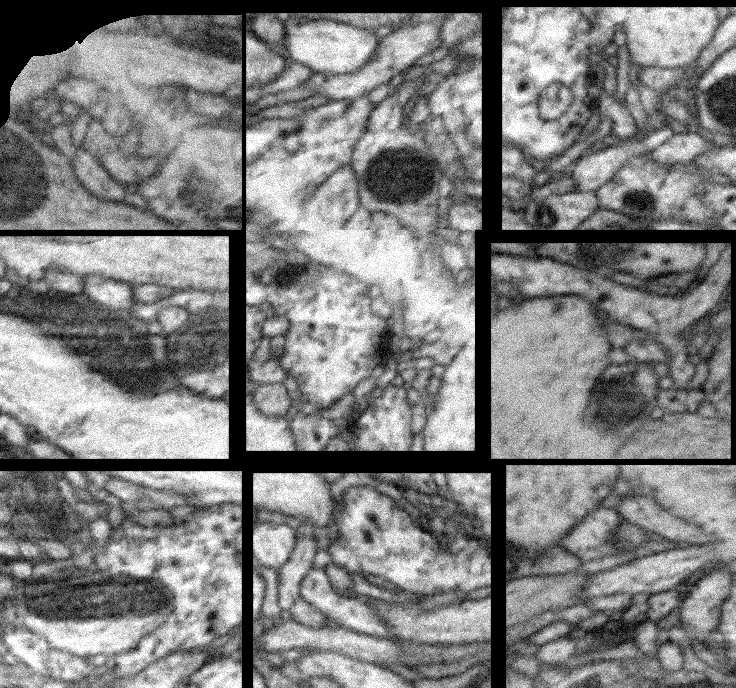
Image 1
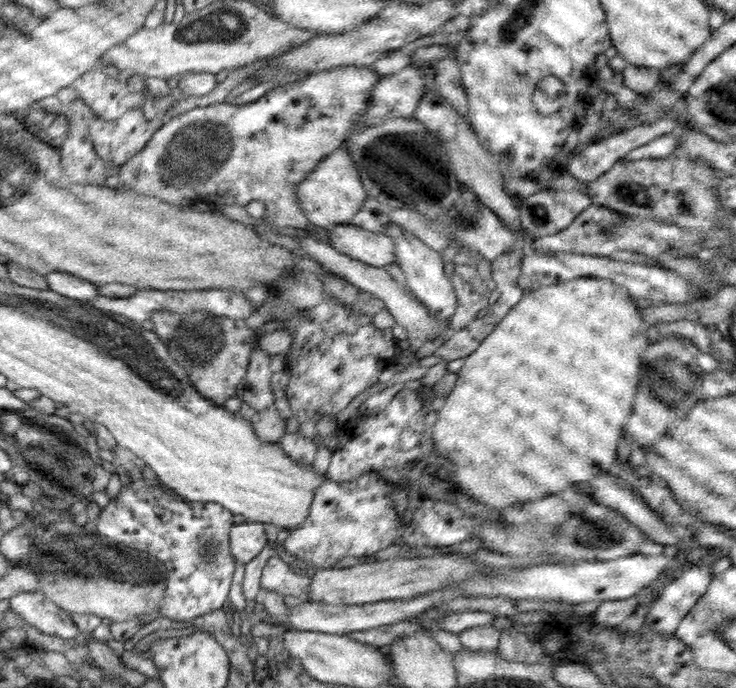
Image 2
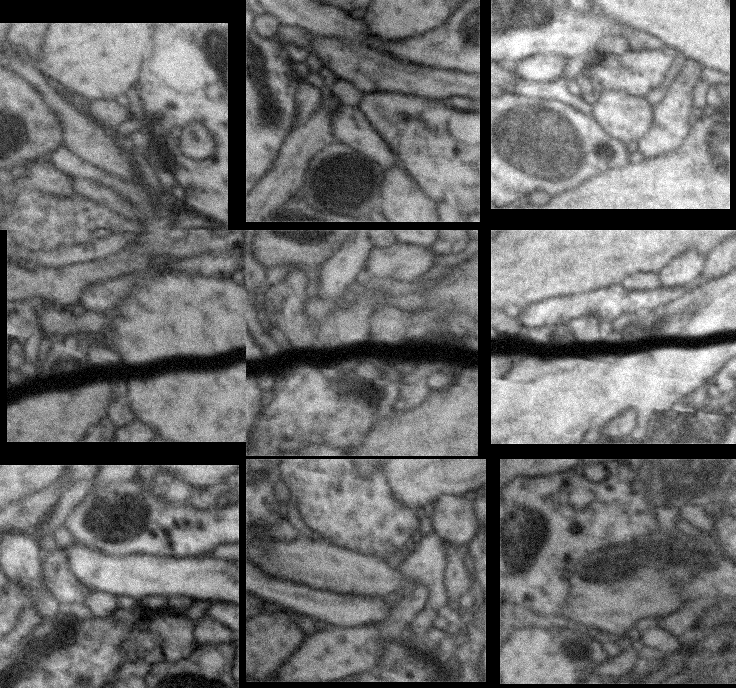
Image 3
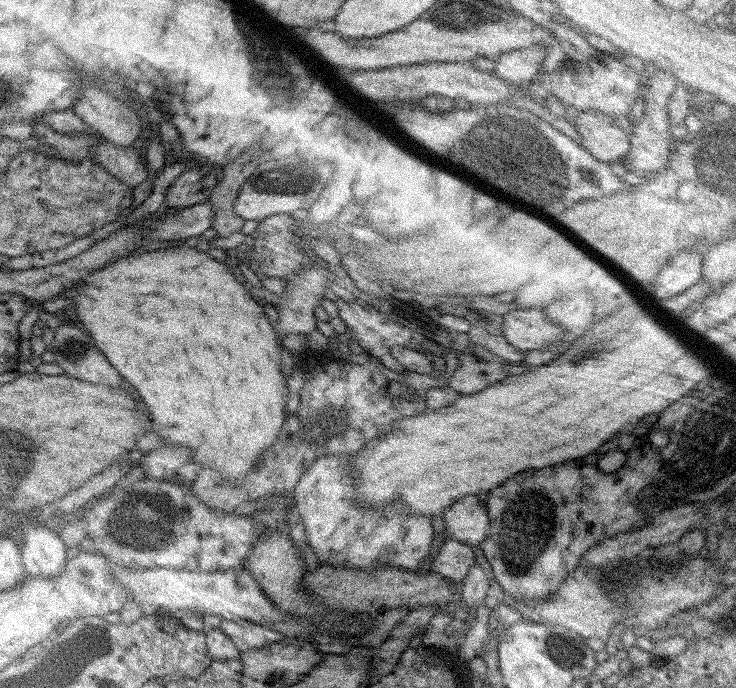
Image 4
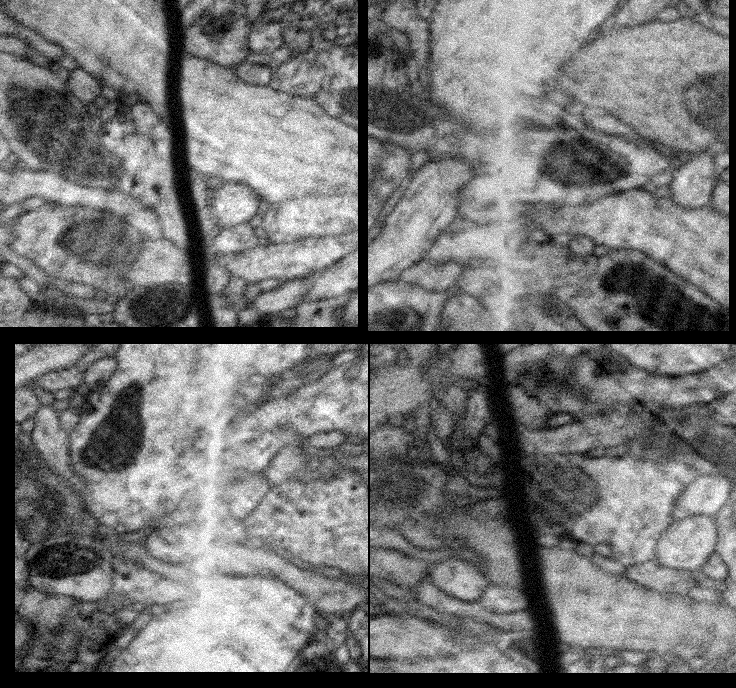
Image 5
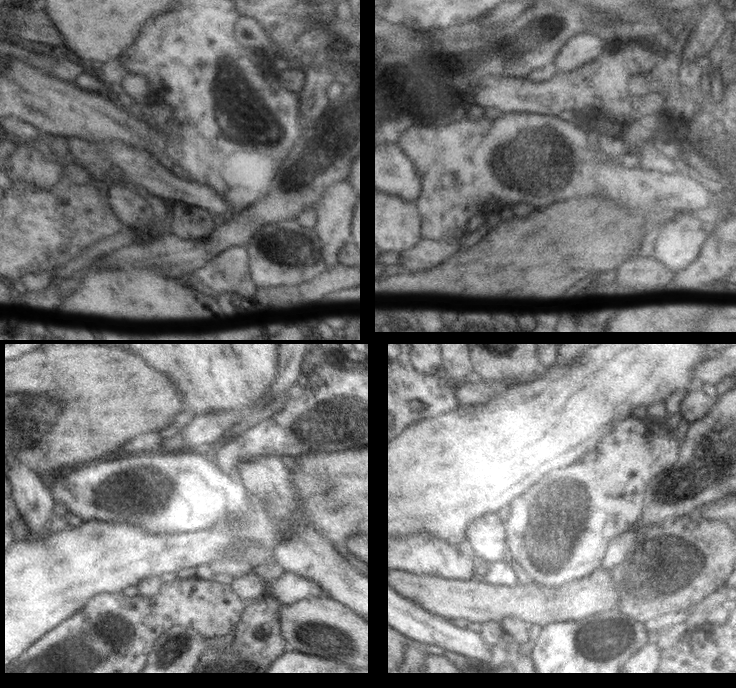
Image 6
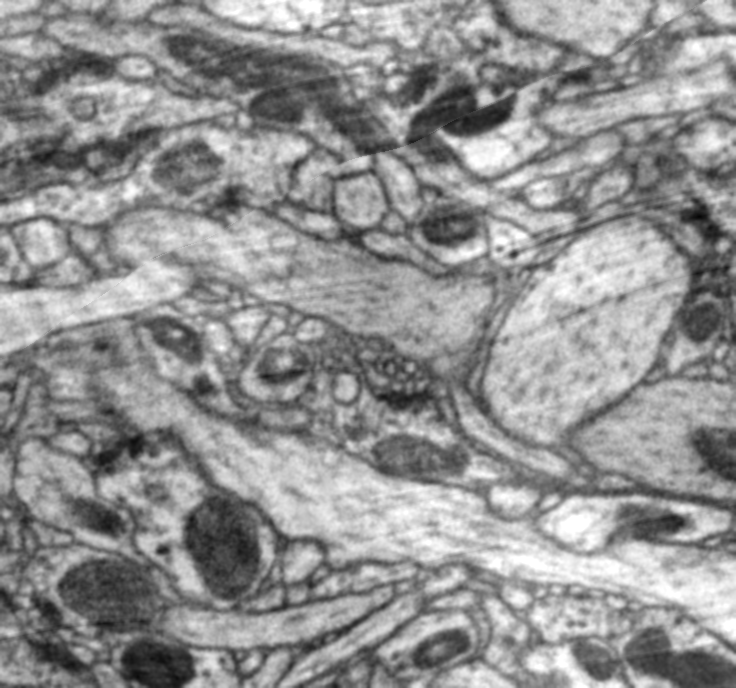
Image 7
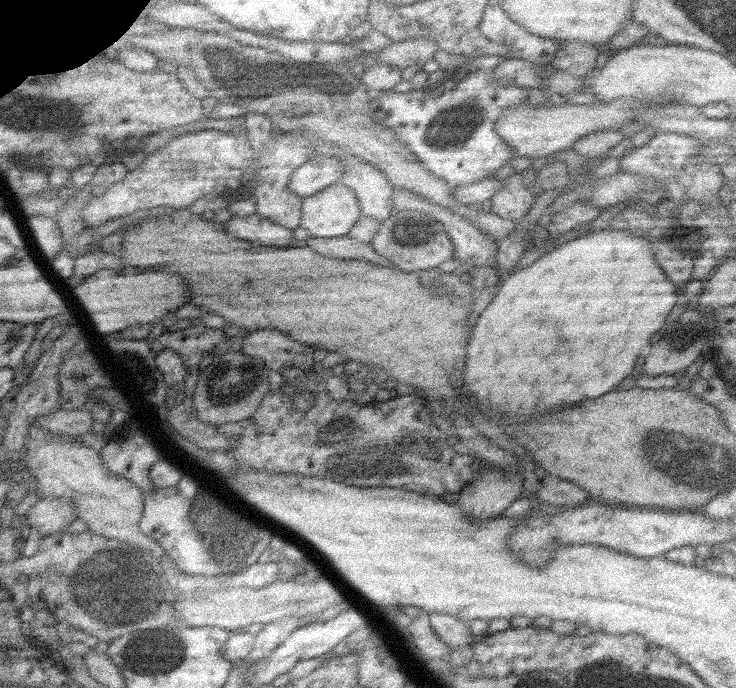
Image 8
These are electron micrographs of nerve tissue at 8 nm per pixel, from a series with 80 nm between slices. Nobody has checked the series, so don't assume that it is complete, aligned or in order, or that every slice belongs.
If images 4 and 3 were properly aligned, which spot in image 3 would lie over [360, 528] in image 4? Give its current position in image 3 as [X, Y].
[344, 516]

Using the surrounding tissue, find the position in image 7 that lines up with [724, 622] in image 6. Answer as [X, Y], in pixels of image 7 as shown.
[34, 642]

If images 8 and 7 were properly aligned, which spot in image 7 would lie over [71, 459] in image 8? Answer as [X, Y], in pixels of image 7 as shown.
[62, 478]

